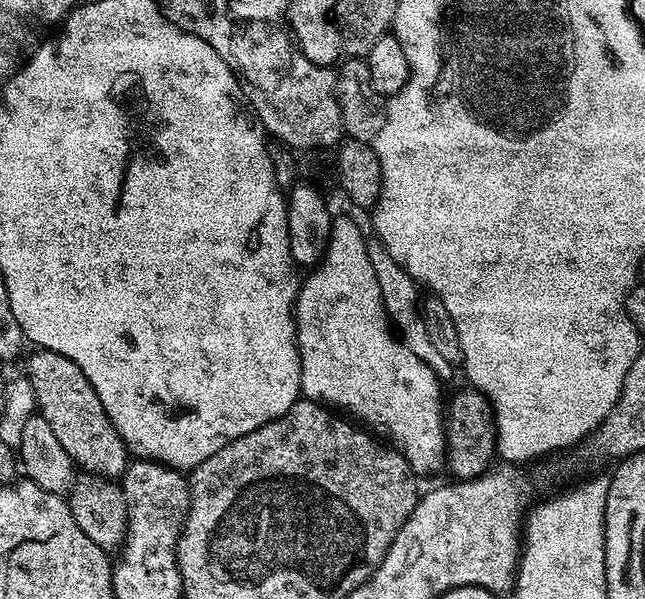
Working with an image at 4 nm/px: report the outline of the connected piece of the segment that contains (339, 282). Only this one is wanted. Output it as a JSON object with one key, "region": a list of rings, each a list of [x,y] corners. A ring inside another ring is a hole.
{"region":[[[337,215],[332,222],[324,257],[320,259],[319,264],[309,271],[312,272],[309,276],[303,277],[300,293],[296,296],[296,345],[300,351],[300,391],[305,400],[315,400],[325,406],[331,406],[333,409],[343,410],[345,413],[353,412],[357,416],[357,418],[355,417],[357,421],[365,420],[369,424],[365,425],[373,433],[379,434],[391,447],[402,453],[413,473],[419,474],[421,477],[423,477],[422,475],[428,476],[431,472],[438,471],[440,467],[443,469],[446,464],[446,420],[442,415],[442,400],[440,404],[442,381],[436,375],[434,369],[421,358],[414,356],[413,351],[405,346],[399,335],[394,331],[393,323],[388,319],[387,310],[384,308],[382,294],[379,292],[377,275],[374,274],[374,267],[370,264],[367,240],[366,232],[363,232],[350,217]]]}

